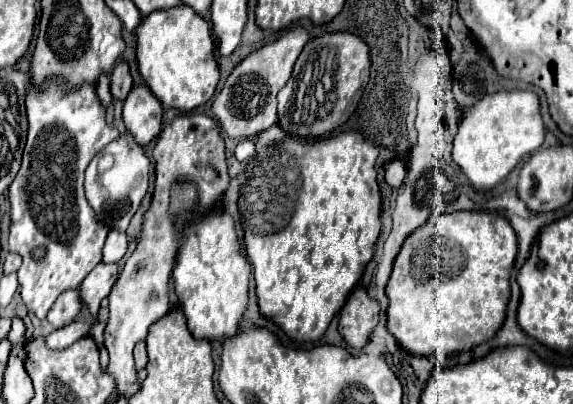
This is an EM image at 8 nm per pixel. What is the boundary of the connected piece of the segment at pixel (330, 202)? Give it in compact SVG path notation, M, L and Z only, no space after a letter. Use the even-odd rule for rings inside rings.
M346 131L336 137L328 137L328 139L320 139L320 141L302 141L296 137L286 137L284 141L266 147L260 155L250 159L250 163L246 167L246 181L240 189L238 207L240 207L242 229L244 229L246 255L254 267L260 313L262 313L262 317L274 321L292 341L318 341L326 333L332 317L342 309L350 291L358 285L358 281L364 273L364 267L368 265L368 261L374 255L374 243L380 235L380 207L382 207L380 205L380 189L378 189L378 181L376 181L376 169L374 169L376 157L378 157L376 145L368 143L356 131Z

